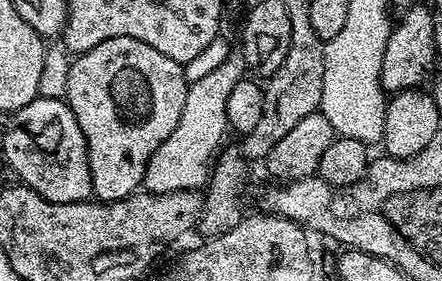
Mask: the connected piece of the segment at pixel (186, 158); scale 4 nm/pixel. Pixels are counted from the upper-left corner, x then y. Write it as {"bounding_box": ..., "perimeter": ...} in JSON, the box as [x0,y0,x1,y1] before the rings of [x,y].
{"bounding_box":[142,53,245,195],"perimeter":[[[231,53],[222,65],[211,70],[206,77],[189,82],[186,105],[182,105],[182,117],[178,117],[174,133],[170,133],[170,137],[158,145],[154,157],[150,157],[146,165],[142,184],[145,192],[161,195],[167,191],[200,189],[207,184],[210,164],[225,142],[224,131],[229,130],[225,111],[226,97],[230,97],[230,89],[234,89],[236,82],[245,78],[245,75],[243,55]]]}

